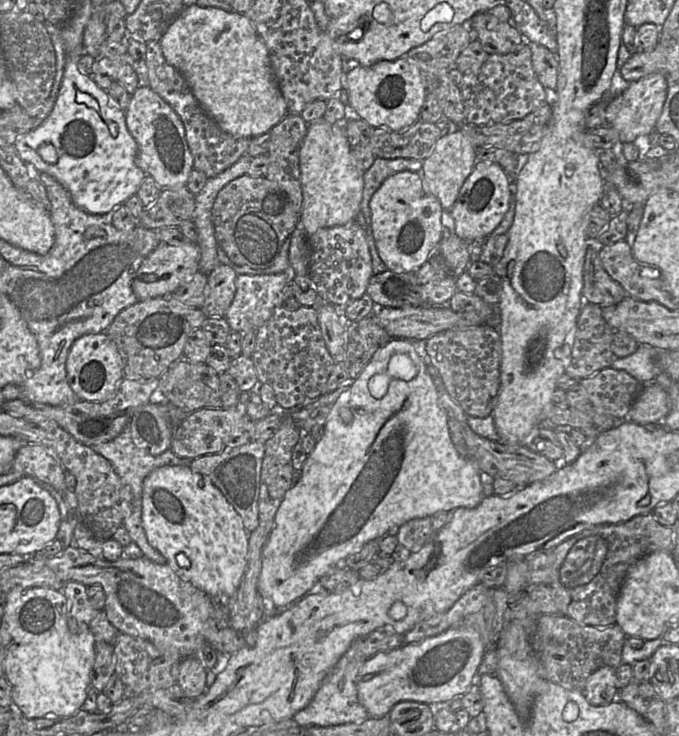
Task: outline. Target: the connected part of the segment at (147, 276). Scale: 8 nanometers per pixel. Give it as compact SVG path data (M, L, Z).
M185 241L178 244L161 242L142 261L131 283L132 290L139 301L171 297L183 283L199 271L200 249L195 243Z

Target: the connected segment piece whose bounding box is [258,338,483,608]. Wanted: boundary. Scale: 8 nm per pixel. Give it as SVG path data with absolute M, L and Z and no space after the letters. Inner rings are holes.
M390 339L370 359L361 373L352 382L347 391L342 393L334 403L326 423L324 434L316 443L314 450L308 455L301 471L301 477L285 494L274 519L274 526L262 550L262 566L258 579L258 590L263 598L270 598L277 608L285 608L309 594L310 589L319 579L332 568L342 564L351 554L358 552L366 543L382 539L385 535L396 534L398 527L415 519L431 517L437 512L450 512L457 508L475 508L483 499L483 486L480 479L481 471L470 458L461 456L455 448L449 431L449 417L440 403L433 380L428 373L427 365L414 348L413 341L408 339ZM348 407L353 413L353 420L344 423L339 411Z

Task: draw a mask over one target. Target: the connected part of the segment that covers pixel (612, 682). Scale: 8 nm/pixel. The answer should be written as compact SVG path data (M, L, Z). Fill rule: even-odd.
M603 666L588 678L584 689L587 701L594 706L605 706L618 700L617 669Z

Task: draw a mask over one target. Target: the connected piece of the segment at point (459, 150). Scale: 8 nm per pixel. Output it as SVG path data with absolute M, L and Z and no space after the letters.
M448 122L447 129L436 141L431 154L423 160L422 168L425 183L438 198L445 211L452 209L461 187L472 173L476 162L476 146L470 136Z

